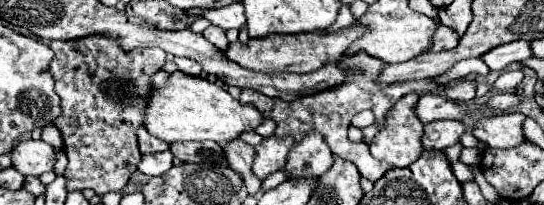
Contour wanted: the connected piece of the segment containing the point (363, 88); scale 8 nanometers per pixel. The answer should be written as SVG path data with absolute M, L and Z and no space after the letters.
M353 54L351 58L345 56L343 60L337 62L343 72L345 72L345 82L339 84L339 86L333 86L329 90L321 90L321 92L315 92L315 94L309 94L309 96L301 96L297 100L291 100L291 102L283 102L281 98L269 98L265 94L259 94L255 90L249 90L249 88L241 88L241 96L239 100L241 102L251 102L255 106L259 106L259 110L263 110L263 114L267 118L273 118L277 122L277 130L273 136L265 138L261 146L257 146L257 156L255 156L255 162L253 162L253 172L263 180L267 174L275 172L275 170L281 170L287 162L287 154L291 152L291 146L295 142L299 142L299 138L305 138L305 134L309 132L321 132L325 142L329 144L329 148L333 150L333 154L339 154L343 158L347 158L349 162L353 162L359 170L359 174L363 178L369 178L371 182L379 180L387 170L387 162L379 162L371 156L369 152L369 146L367 144L353 144L349 138L347 138L347 128L351 124L351 118L361 112L361 110L373 110L373 112L387 112L391 110L399 98L403 98L405 94L409 92L437 92L439 84L435 80L415 80L415 82L399 82L399 84L383 84L379 82L379 74L383 72L385 68L385 62L383 60L377 60L369 54Z

